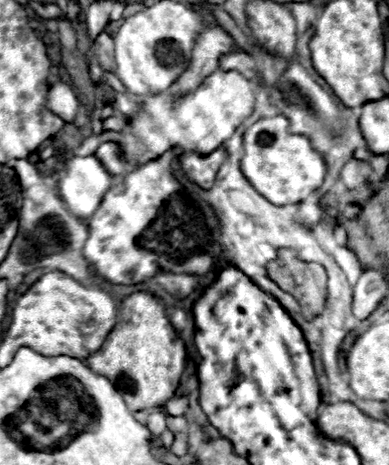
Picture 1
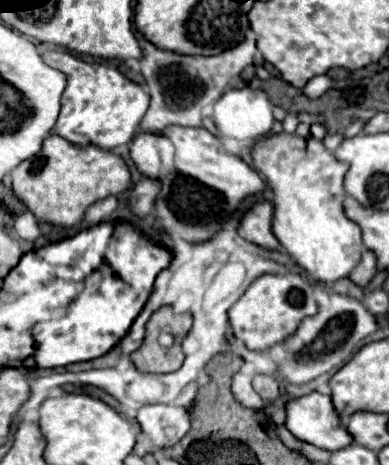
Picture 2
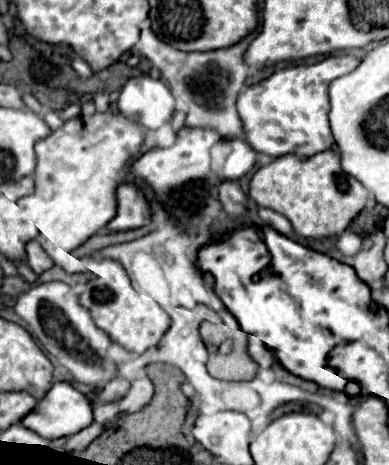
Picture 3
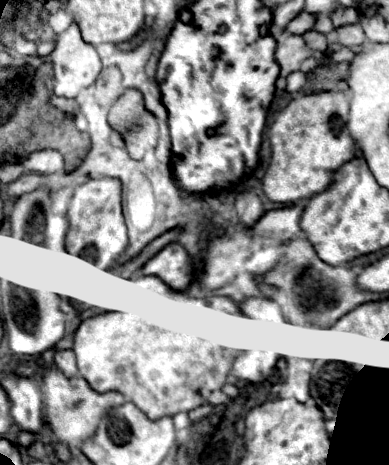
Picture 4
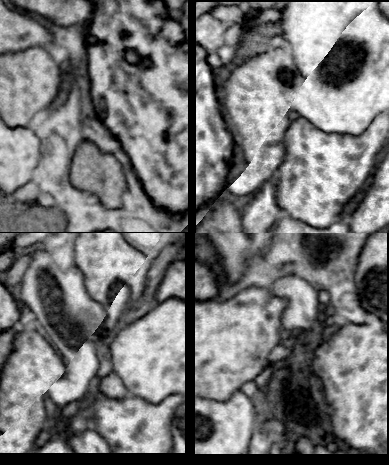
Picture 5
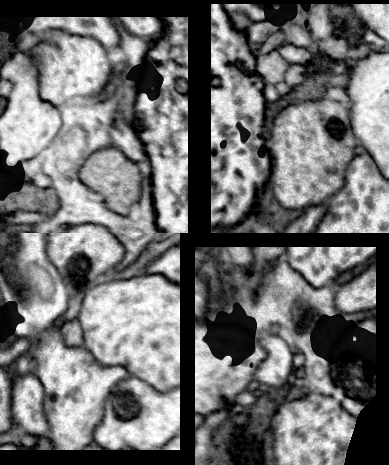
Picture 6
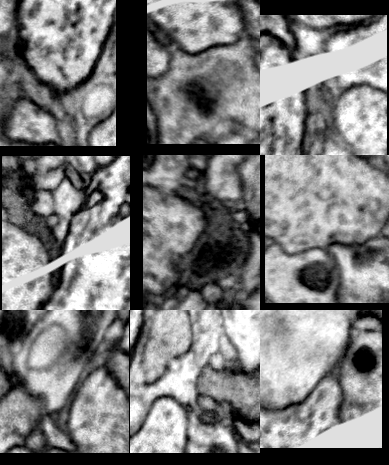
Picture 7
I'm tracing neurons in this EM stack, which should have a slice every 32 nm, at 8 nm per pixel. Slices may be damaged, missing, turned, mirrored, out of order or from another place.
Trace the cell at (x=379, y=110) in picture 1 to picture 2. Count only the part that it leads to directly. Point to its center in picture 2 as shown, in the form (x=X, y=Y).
(x=313, y=419)

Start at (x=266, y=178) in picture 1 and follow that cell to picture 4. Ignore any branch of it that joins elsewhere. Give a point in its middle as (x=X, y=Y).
(x=95, y=236)

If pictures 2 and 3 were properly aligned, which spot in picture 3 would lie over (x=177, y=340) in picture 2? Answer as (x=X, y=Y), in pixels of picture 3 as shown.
(x=214, y=350)

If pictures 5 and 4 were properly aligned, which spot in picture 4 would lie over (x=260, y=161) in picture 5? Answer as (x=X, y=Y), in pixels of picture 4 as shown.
(x=306, y=180)

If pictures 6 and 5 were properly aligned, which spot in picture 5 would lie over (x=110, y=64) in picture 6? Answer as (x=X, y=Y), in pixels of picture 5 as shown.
(x=58, y=64)

